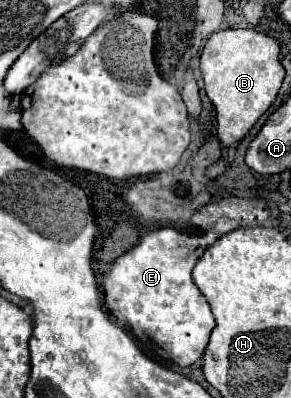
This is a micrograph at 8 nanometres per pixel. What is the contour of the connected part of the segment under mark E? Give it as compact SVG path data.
M173 227L157 229L141 239L137 247L117 257L111 269L111 283L117 287L117 305L133 335L161 359L189 367L203 357L209 335L215 329L211 307L191 279L199 257L219 239L217 231L187 235Z

